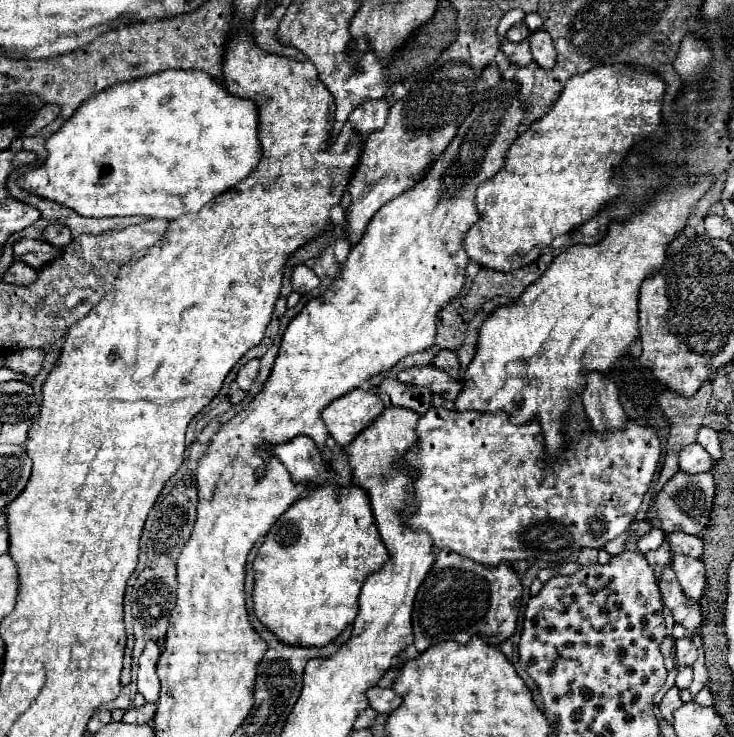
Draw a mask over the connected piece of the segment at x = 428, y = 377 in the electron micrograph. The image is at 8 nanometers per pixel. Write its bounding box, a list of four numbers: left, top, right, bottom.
[397,365,461,401]

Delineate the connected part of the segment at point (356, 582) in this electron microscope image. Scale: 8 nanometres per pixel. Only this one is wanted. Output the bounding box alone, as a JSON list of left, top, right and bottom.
[253,487,387,647]

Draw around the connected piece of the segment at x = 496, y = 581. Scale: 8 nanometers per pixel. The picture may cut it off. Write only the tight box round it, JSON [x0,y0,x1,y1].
[413,549,521,651]

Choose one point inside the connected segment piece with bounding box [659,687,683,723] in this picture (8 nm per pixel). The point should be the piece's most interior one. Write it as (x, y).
(671, 701)

